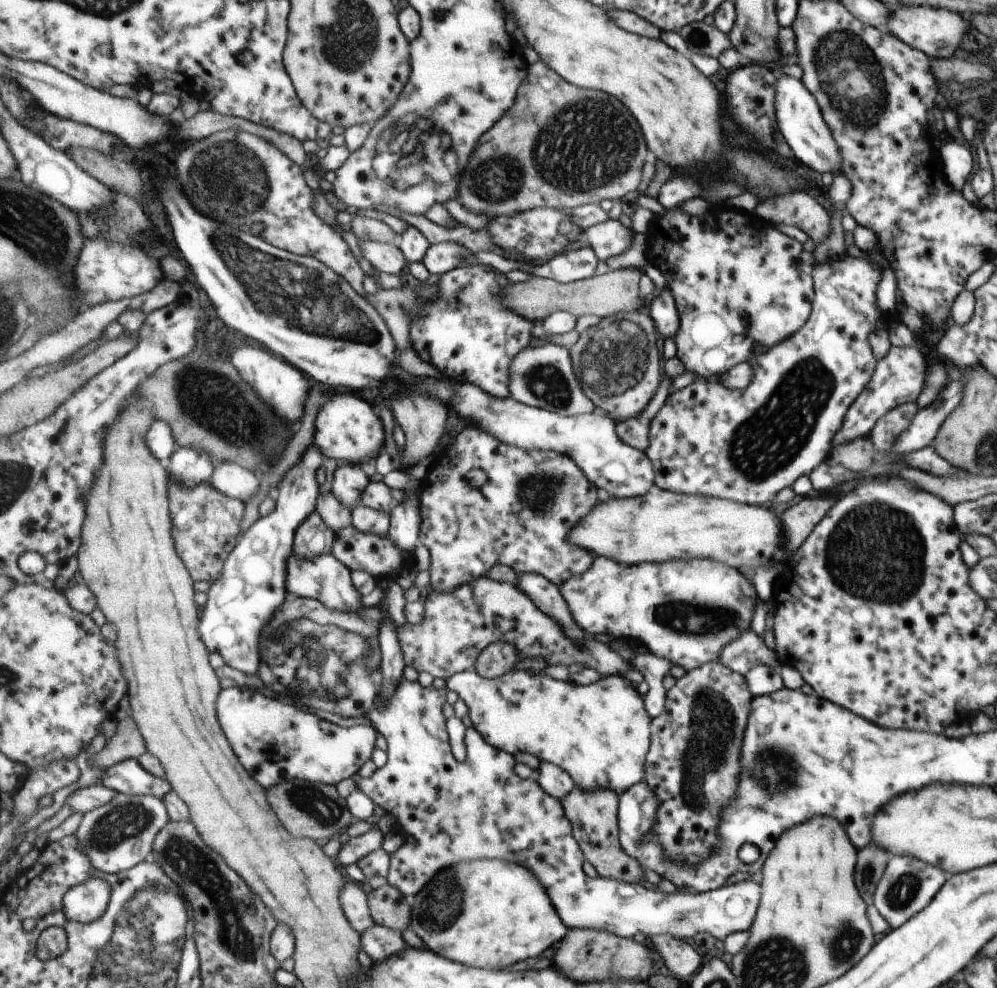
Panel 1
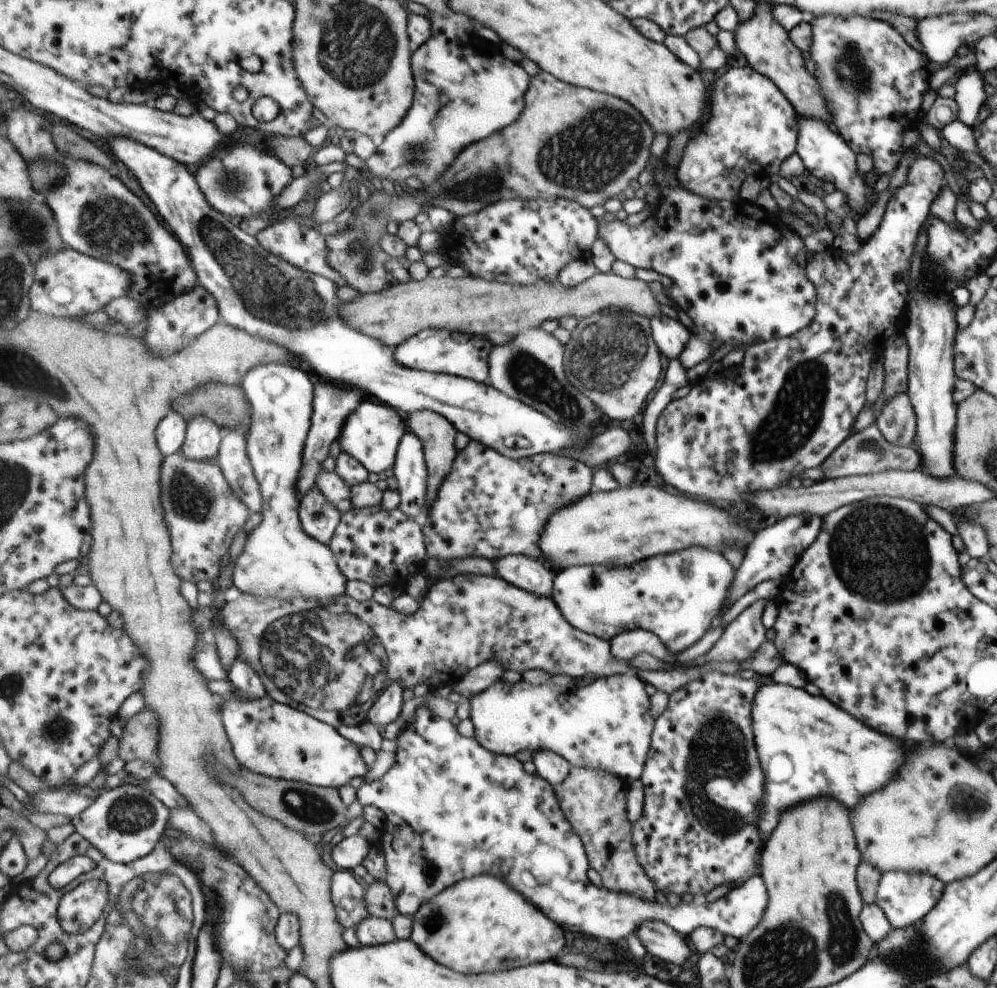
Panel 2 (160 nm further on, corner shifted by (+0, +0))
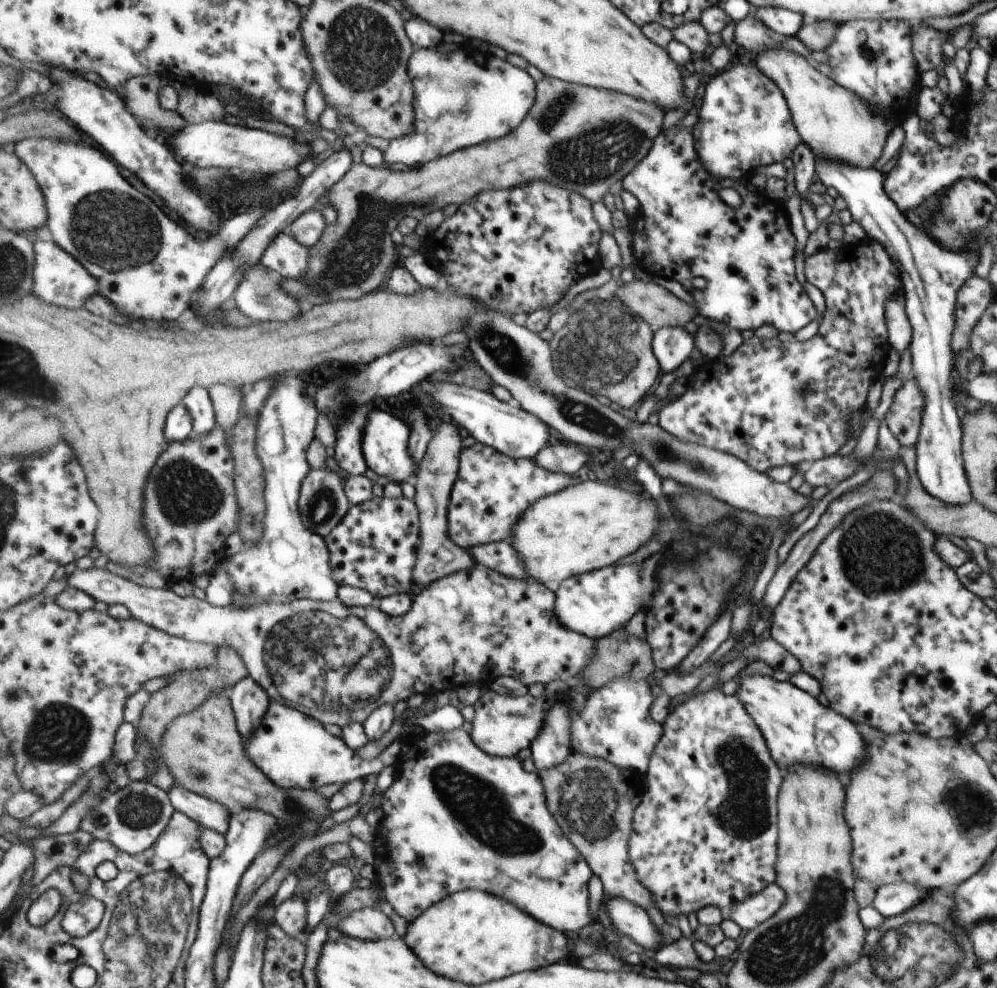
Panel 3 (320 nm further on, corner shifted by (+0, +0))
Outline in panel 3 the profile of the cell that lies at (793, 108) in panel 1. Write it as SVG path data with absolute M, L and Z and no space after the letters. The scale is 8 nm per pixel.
M814 155L815 161L815 172L816 177L820 180L823 186L834 188L838 194L845 201L846 208L849 210L851 218L853 221L857 222L863 227L863 230L866 232L867 236L871 238L873 241L877 241L885 250L887 250L887 254L891 256L892 262L897 266L897 270L899 270L899 266L901 266L901 278L903 278L902 291L904 292L904 309L905 314L907 315L907 320L911 325L912 336L911 341L908 344L909 350L911 350L911 369L909 373L909 377L913 378L913 380L917 383L917 386L920 387L921 392L924 394L924 412L923 412L923 420L920 422L920 432L919 432L919 440L917 440L914 445L915 449L915 474L917 478L920 479L921 486L924 487L926 491L933 498L939 499L941 502L949 503L951 506L963 506L972 500L971 495L971 487L968 485L967 475L964 473L963 467L963 454L962 450L959 450L959 438L963 438L962 430L963 428L959 428L959 418L957 418L957 414L955 414L955 408L953 408L953 404L951 404L951 336L955 330L955 301L956 294L959 292L959 288L964 284L965 281L968 280L969 277L974 275L974 268L977 266L978 262L978 254L975 252L975 248L973 250L963 250L962 252L952 253L951 251L946 251L941 248L941 246L937 246L923 231L923 229L915 227L911 222L907 222L905 215L897 208L896 203L892 201L885 194L883 187L883 177L880 170L875 170L873 167L870 169L862 169L861 167L852 167L847 163L830 163L828 159L821 159Z

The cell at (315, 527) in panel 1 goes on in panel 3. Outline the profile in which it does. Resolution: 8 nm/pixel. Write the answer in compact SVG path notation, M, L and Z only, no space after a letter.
M311 468L300 490L300 513L305 526L323 538L329 536L352 505L345 487L346 481L339 474Z

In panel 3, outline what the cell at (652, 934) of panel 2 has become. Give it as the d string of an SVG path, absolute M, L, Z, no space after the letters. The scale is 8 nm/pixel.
M623 897L605 899L604 906L612 928L618 934L626 934L647 950L661 948L663 932L651 922L646 910Z

